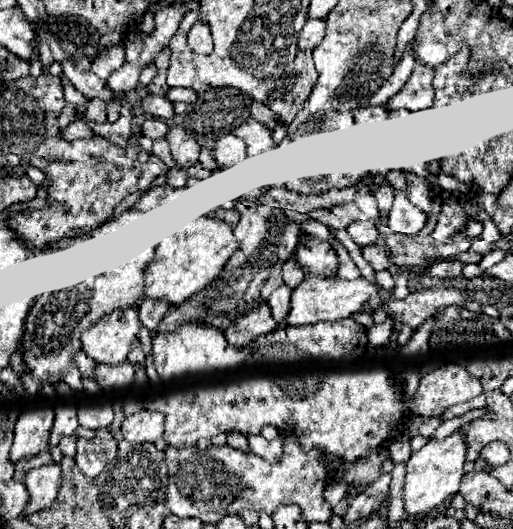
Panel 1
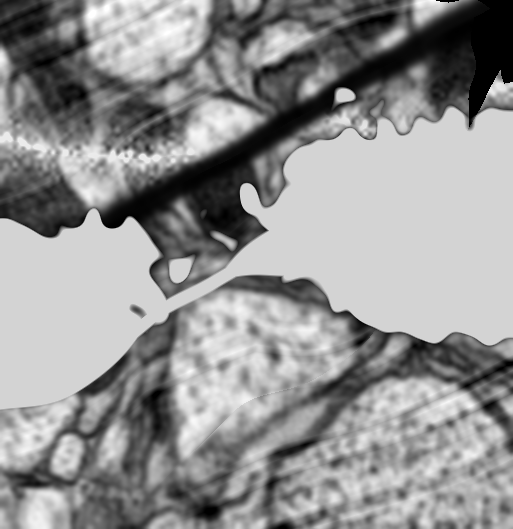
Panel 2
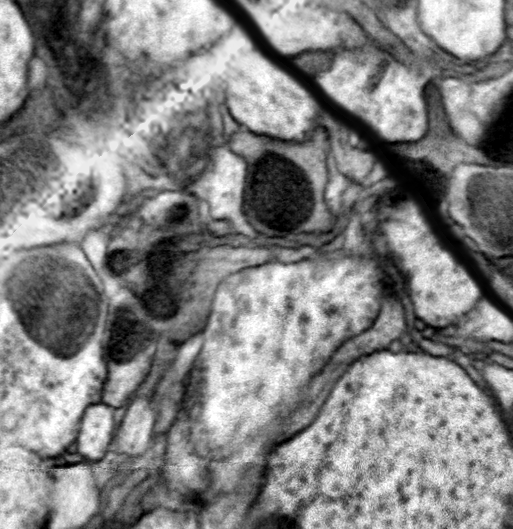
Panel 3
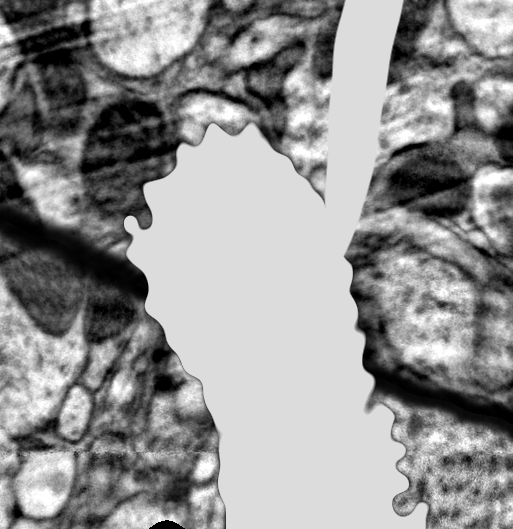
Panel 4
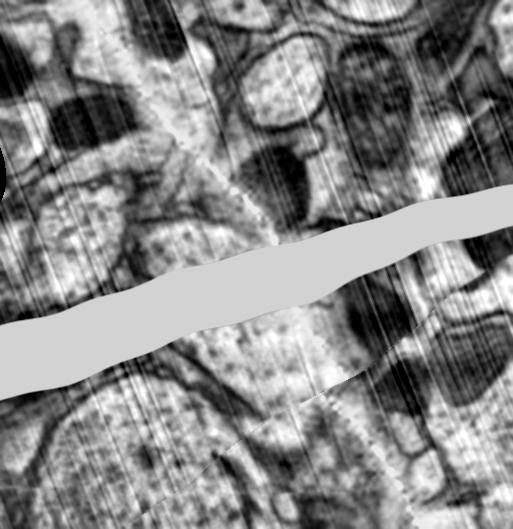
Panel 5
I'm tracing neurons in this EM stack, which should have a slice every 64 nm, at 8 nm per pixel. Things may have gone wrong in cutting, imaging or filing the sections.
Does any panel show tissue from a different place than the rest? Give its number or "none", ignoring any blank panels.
1

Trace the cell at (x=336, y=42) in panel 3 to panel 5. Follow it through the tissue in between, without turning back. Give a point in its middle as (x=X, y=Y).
(x=245, y=10)

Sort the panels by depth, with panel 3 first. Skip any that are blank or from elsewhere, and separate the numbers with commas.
3, 2, 4, 5

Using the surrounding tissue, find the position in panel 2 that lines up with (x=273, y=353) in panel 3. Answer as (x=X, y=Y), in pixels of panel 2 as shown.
(x=238, y=380)

